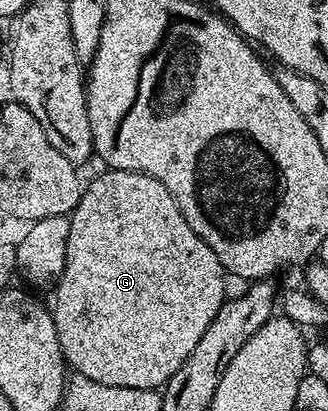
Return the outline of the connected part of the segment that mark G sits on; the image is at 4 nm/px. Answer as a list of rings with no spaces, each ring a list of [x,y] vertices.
[[[104,170],[98,174],[91,183],[82,188],[79,196],[79,203],[75,206],[74,211],[69,216],[71,224],[69,225],[69,239],[67,247],[67,256],[64,261],[63,275],[59,282],[54,284],[55,303],[53,302],[53,314],[55,324],[57,325],[57,337],[61,341],[63,357],[67,360],[67,366],[76,375],[84,375],[92,381],[99,381],[104,385],[125,386],[134,389],[162,389],[167,386],[167,382],[185,365],[185,357],[193,353],[197,341],[209,329],[209,321],[217,317],[217,309],[221,309],[224,303],[223,298],[223,277],[225,269],[221,261],[217,261],[217,253],[189,229],[189,221],[181,213],[173,193],[161,185],[153,177],[145,173],[136,171],[112,171]]]

